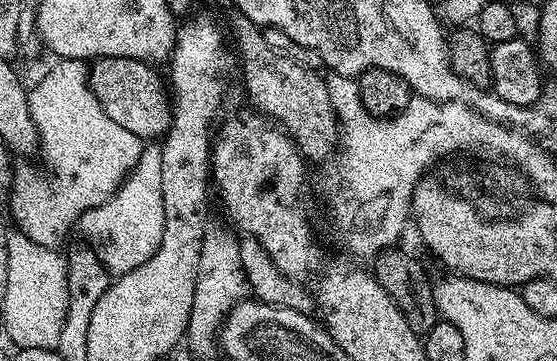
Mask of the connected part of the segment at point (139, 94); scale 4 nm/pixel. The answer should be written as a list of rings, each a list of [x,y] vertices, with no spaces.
[[[111,57],[96,60],[89,72],[89,88],[111,121],[123,125],[123,129],[135,133],[143,141],[164,136],[173,120],[170,92],[163,86],[162,76],[160,79],[149,67],[152,66],[140,59]]]

